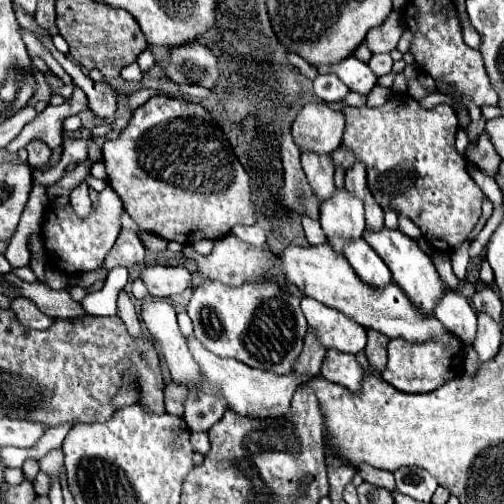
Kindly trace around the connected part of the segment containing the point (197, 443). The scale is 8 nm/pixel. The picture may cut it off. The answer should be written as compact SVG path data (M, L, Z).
M192 433L190 435L192 437L192 447L194 447L194 451L198 451L198 453L206 453L208 449L210 449L210 441L208 441L208 433Z

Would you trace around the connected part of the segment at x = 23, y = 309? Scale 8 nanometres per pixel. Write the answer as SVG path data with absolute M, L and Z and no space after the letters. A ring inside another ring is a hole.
M20 297L20 299L14 299L12 301L12 311L16 311L18 319L22 321L24 327L30 327L30 329L48 329L54 319L50 319L48 315L44 315L34 301L28 301L26 297Z

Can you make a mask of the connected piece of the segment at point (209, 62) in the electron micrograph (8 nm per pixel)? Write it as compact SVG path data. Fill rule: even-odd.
M184 43L170 49L168 59L162 63L166 77L176 83L192 83L202 87L214 87L218 83L218 63L212 51L198 43Z

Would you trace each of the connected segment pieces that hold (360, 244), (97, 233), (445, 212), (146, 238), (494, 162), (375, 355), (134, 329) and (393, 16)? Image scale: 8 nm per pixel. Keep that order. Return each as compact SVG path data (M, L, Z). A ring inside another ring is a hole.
M354 239L352 243L346 243L344 257L348 259L356 275L374 287L384 287L392 279L388 265L384 265L384 261L364 239Z
M106 185L106 189L98 195L98 205L92 207L90 215L84 219L80 219L80 215L76 215L76 211L70 205L62 209L52 207L48 213L46 209L42 224L42 239L48 249L50 263L54 263L56 269L62 269L64 273L70 273L70 275L96 271L102 265L108 251L112 249L122 229L122 223L120 223L122 211L124 211L122 201L110 185Z
M394 93L378 109L344 107L342 113L346 115L346 131L342 145L352 149L356 159L366 163L368 187L372 189L372 195L376 197L380 207L390 207L396 213L410 217L436 251L446 253L452 251L458 243L462 243L480 219L484 193L466 171L466 157L460 155L454 147L454 135L458 131L456 111L444 103L436 105L434 109L424 109L408 93Z
M140 231L140 241L150 251L164 251L168 247L166 239L162 239L162 237L154 235L154 233L148 233L148 231Z
M484 131L476 141L470 141L466 147L466 157L468 161L472 161L474 165L478 165L480 169L484 169L490 175L496 175L498 165L500 165L500 157L494 151L494 147L490 145L490 137L486 137L488 133Z
M368 331L368 343L366 343L366 355L368 355L368 361L374 369L382 371L384 365L386 365L386 347L388 347L390 339L384 337L382 333L376 333L376 331Z
M120 291L118 295L118 316L124 322L128 333L136 340L141 333L141 324L135 306L126 295L126 291Z
M392 11L382 25L374 27L374 29L366 35L368 49L370 49L372 53L390 53L392 49L396 49L402 31L404 31L404 23L402 23L400 15L398 15L396 11Z

